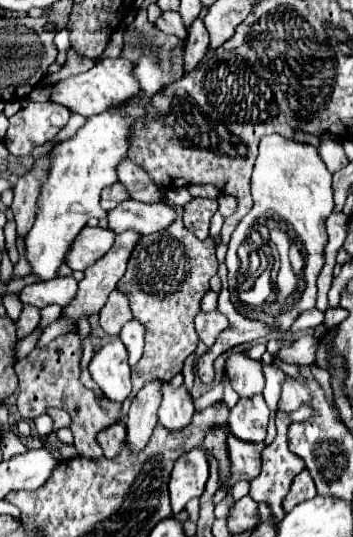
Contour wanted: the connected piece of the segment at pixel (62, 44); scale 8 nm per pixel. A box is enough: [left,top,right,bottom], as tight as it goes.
[54,28,70,66]

